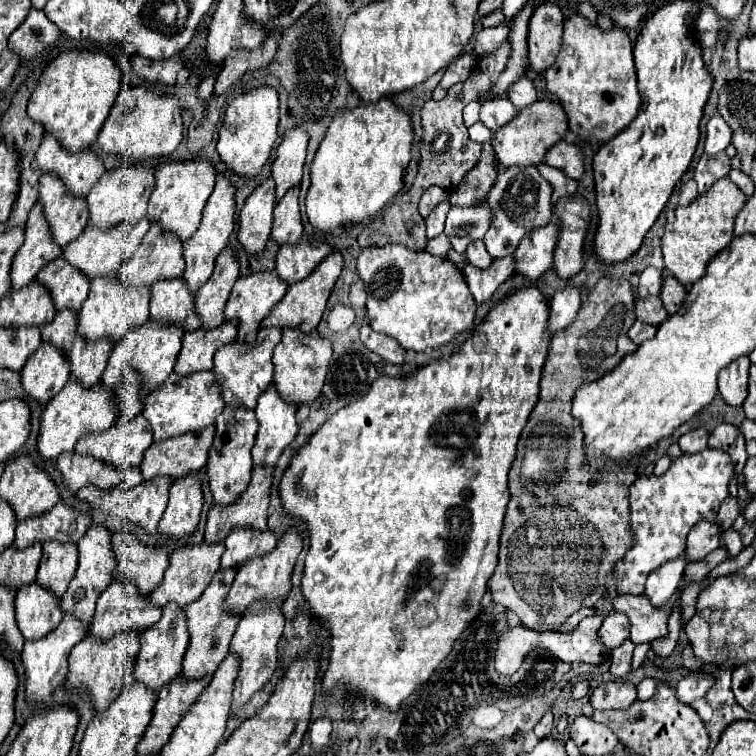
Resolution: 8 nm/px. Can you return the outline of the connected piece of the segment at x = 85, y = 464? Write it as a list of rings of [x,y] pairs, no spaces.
[[[76,453],[60,455],[60,459],[56,461],[56,469],[62,477],[64,487],[70,493],[76,493],[80,487],[86,487],[86,485],[94,485],[104,491],[122,481],[132,481],[132,487],[138,487],[142,483],[142,475],[138,469],[136,471],[134,469],[118,471],[96,459],[80,457]]]

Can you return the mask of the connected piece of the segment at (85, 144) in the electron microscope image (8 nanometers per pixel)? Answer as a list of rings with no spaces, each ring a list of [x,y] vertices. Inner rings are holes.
[[[68,51],[60,53],[42,73],[40,83],[36,85],[30,101],[28,101],[28,117],[44,127],[46,133],[54,135],[54,139],[68,151],[68,153],[82,153],[90,149],[100,133],[102,123],[106,121],[106,115],[110,113],[110,107],[116,103],[118,87],[122,81],[122,71],[118,65],[106,55],[98,51]]]

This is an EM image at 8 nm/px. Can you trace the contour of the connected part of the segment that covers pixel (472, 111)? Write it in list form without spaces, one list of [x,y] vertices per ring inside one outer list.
[[[472,101],[472,103],[464,109],[464,123],[466,123],[466,127],[470,127],[472,123],[478,121],[478,111],[480,111],[480,103],[478,103],[478,101]]]

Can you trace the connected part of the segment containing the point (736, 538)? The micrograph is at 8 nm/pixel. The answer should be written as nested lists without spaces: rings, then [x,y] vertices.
[[[732,527],[726,529],[726,531],[722,531],[722,541],[724,541],[730,557],[736,557],[742,551],[742,547],[744,547],[742,539],[740,539],[740,533],[734,531]]]

